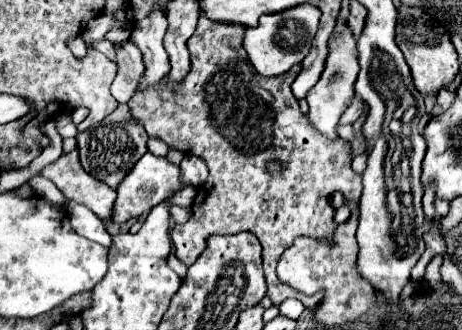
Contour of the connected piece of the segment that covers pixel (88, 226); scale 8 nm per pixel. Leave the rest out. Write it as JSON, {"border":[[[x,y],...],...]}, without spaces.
{"border":[[[69,202],[67,216],[71,218],[71,226],[79,236],[85,236],[85,238],[89,238],[97,244],[103,244],[103,246],[111,244],[111,234],[107,232],[105,224],[83,204]]]}

